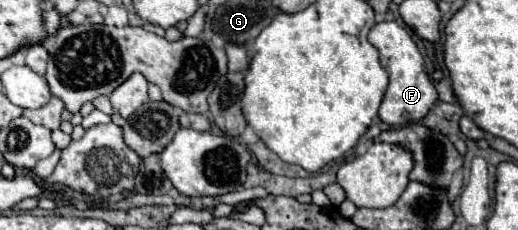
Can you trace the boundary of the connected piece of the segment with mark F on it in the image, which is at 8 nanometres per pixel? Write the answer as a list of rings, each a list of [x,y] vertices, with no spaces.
[[[394,21],[376,23],[368,33],[368,41],[378,49],[380,63],[390,75],[390,85],[384,93],[380,113],[378,113],[380,119],[392,127],[420,121],[430,111],[430,107],[436,103],[438,93],[436,93],[434,81],[428,77],[424,57],[420,55],[416,43],[408,35],[408,31]]]

